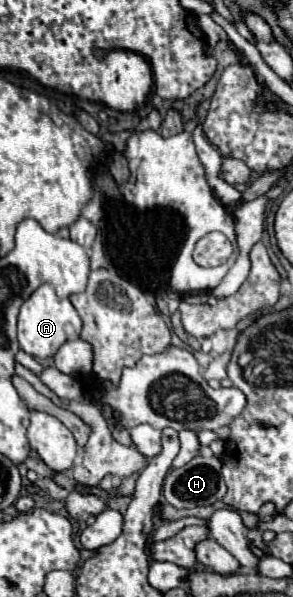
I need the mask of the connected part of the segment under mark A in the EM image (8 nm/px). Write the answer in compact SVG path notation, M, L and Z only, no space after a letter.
M44 283L40 285L22 305L18 315L18 341L20 349L38 357L38 359L50 359L56 355L62 343L80 337L82 320L78 317L74 305L70 299L58 299L52 285Z

